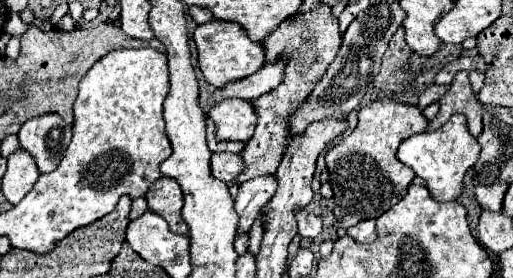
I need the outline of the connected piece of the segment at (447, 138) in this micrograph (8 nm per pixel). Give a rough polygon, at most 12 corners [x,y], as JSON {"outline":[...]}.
{"outline":[[463,115],[405,139],[397,157],[441,203],[461,195],[479,143]]}

